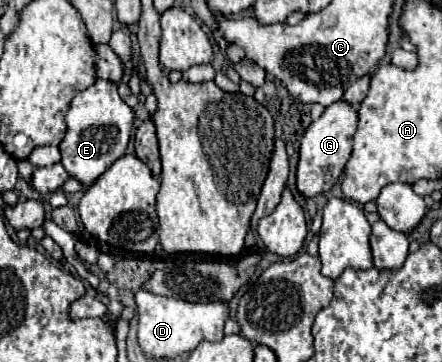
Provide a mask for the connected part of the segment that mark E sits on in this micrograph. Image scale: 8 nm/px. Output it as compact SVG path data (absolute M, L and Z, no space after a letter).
M98 78L90 88L78 92L66 114L66 136L60 142L60 164L70 178L76 178L80 184L94 184L120 156L124 156L130 132L134 126L132 108L118 96L116 84L110 80Z

